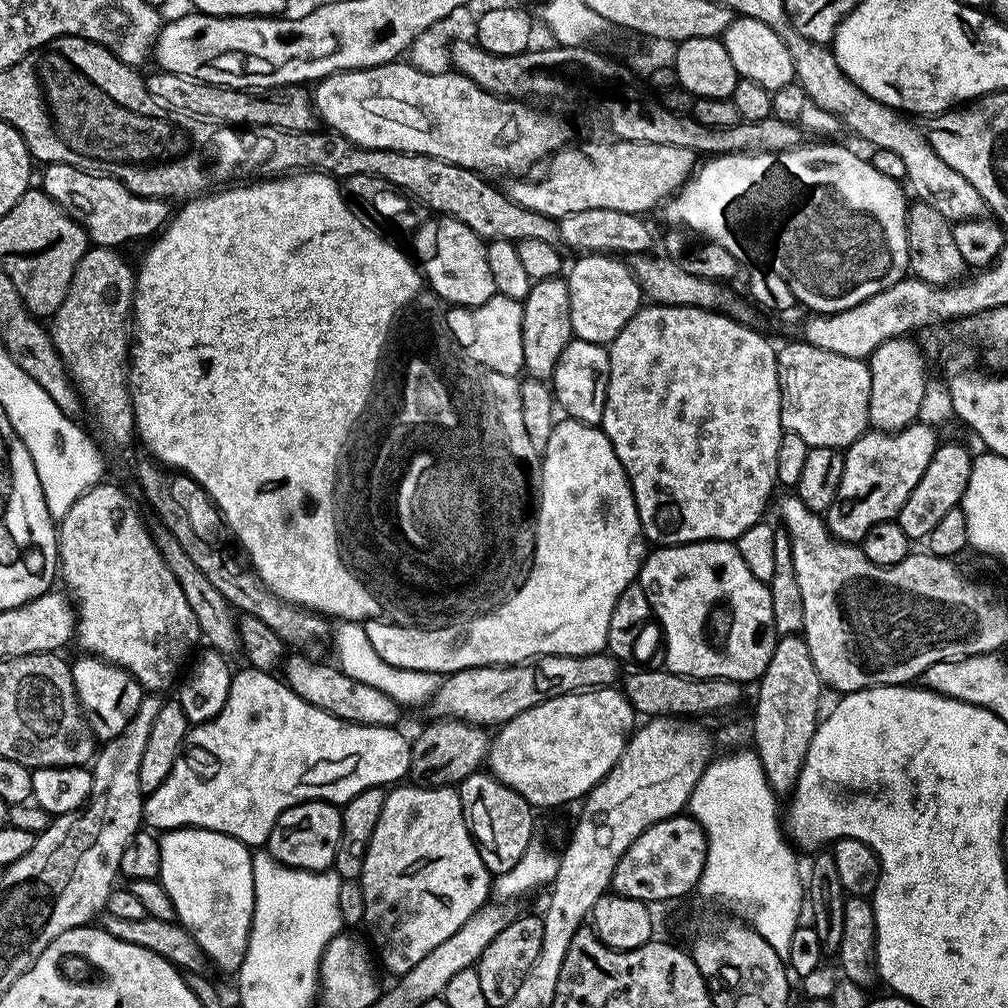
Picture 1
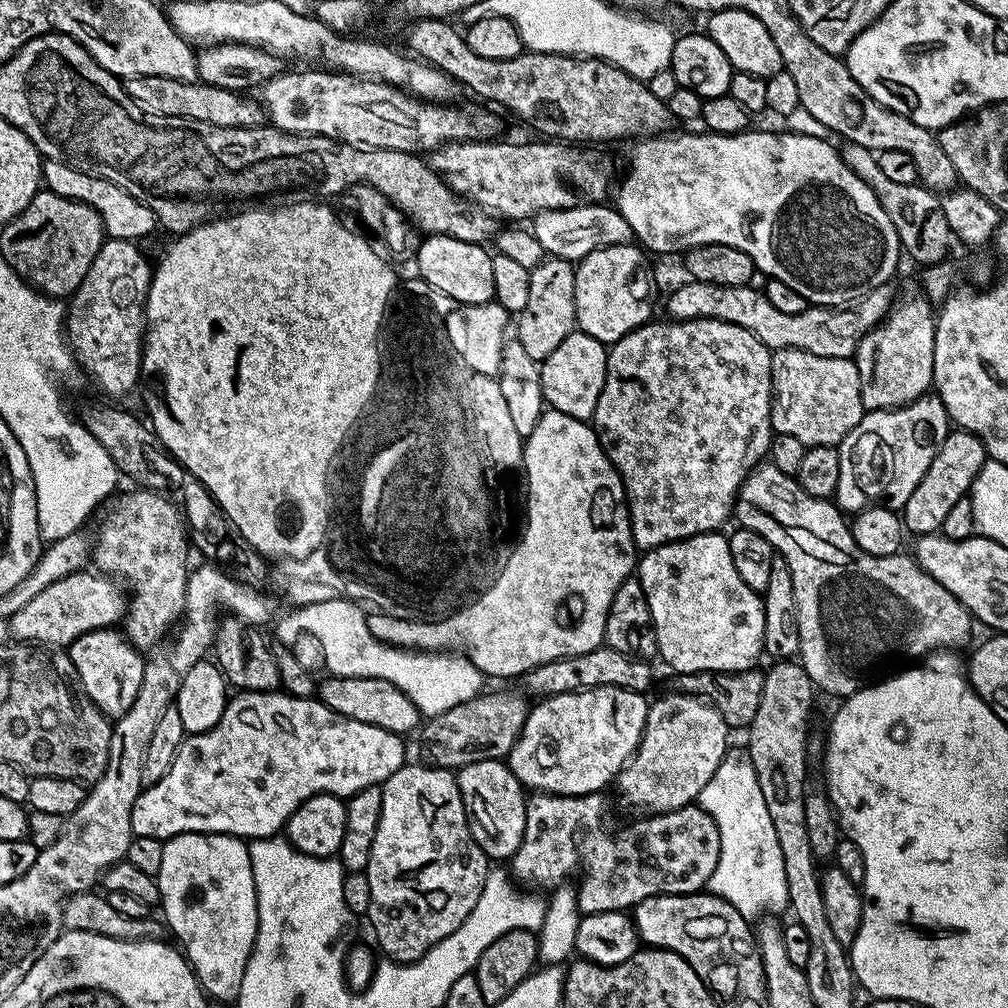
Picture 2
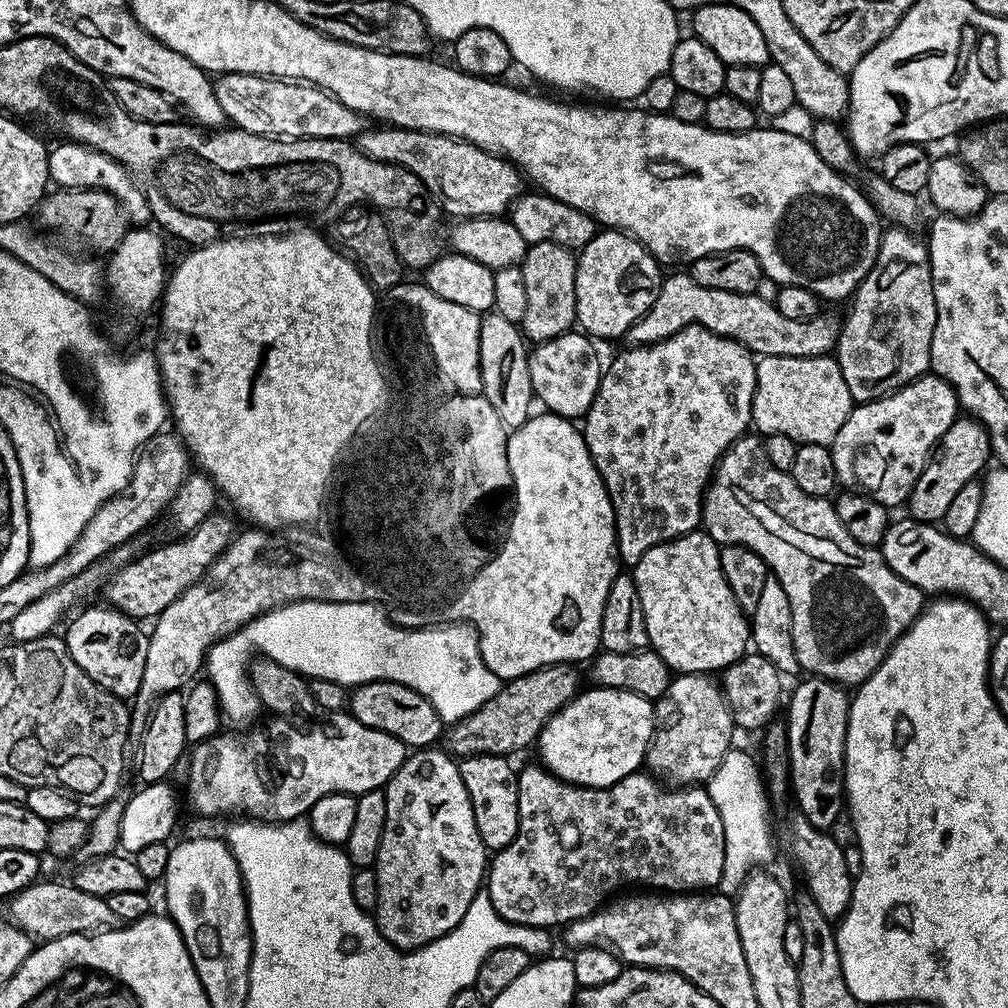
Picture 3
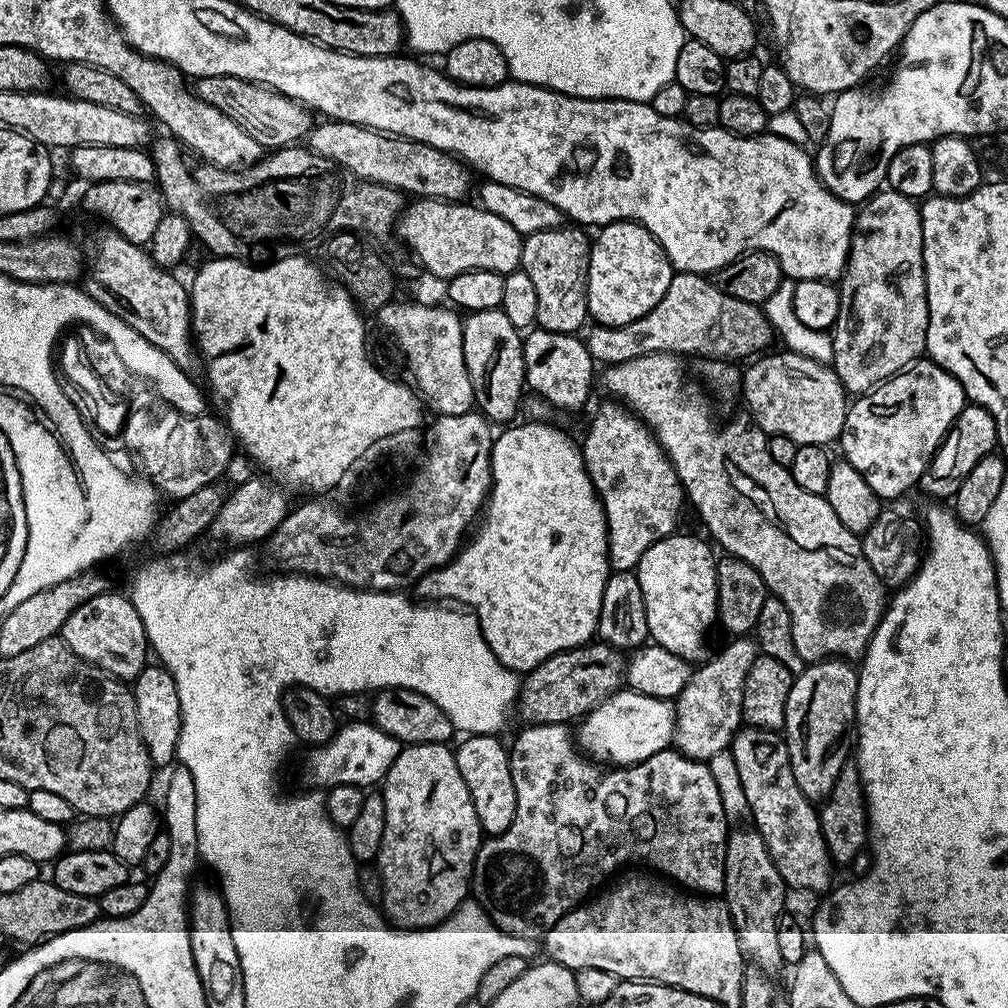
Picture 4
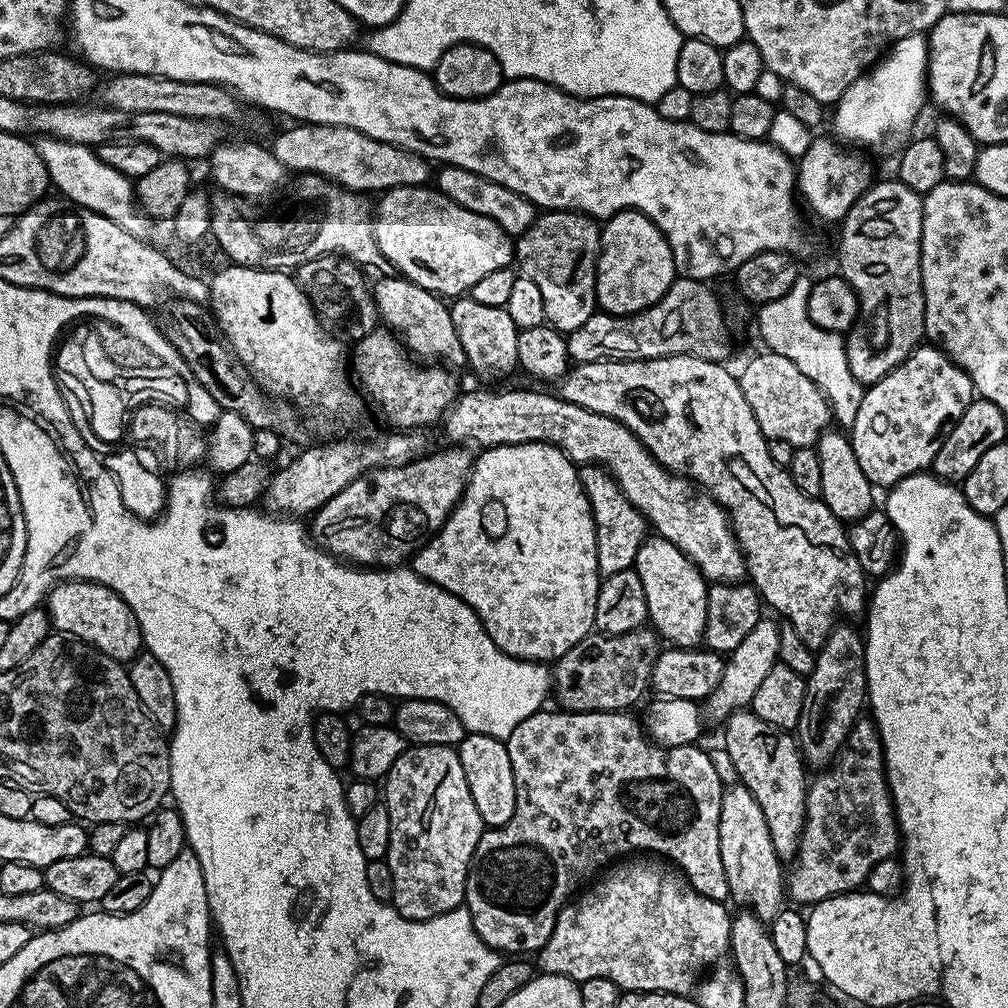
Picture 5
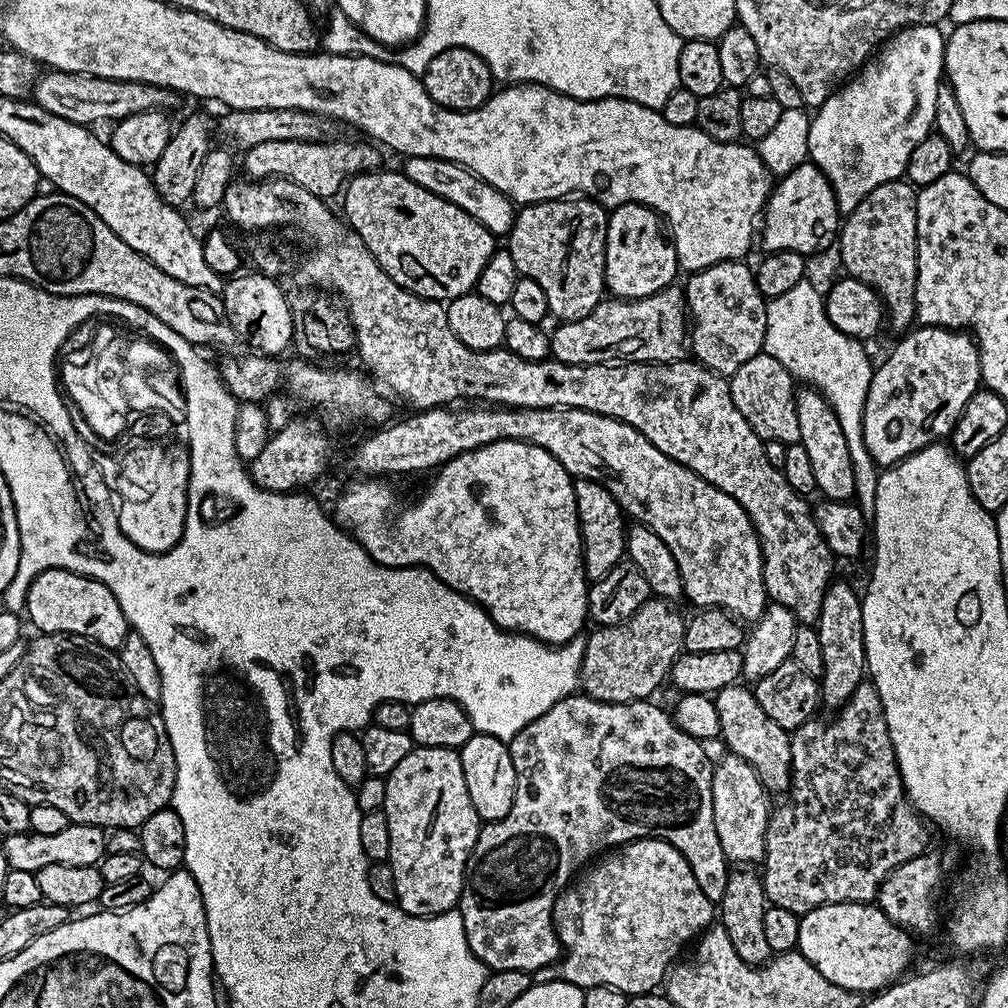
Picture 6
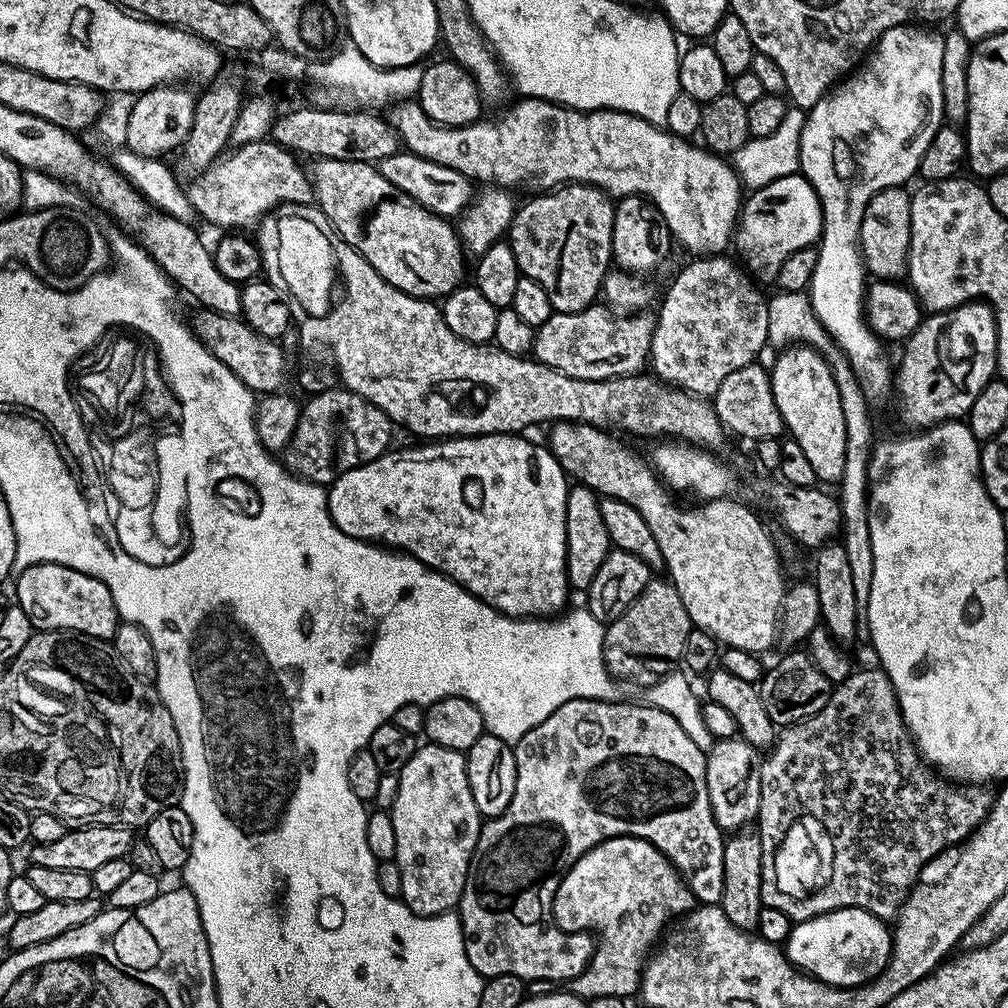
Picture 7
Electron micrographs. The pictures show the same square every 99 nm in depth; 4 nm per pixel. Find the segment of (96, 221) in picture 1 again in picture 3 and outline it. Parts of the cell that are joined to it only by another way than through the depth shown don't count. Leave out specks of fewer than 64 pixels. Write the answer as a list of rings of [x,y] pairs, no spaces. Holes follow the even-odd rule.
[[[60,142],[48,154],[48,179],[57,189],[61,188],[98,188],[109,192],[120,201],[126,209],[126,215],[133,225],[144,226],[152,220],[152,211],[148,199],[144,197],[144,189],[134,179],[131,171],[117,160],[112,160],[106,154],[95,152],[75,142]]]

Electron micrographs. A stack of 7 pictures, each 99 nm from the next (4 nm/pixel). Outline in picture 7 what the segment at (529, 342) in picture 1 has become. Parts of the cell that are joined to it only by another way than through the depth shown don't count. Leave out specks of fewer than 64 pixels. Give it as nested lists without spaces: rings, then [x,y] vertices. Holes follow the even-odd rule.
[[[565,184],[533,196],[536,196],[533,200],[525,204],[523,201],[517,207],[512,226],[506,233],[507,243],[512,245],[521,273],[546,290],[546,298],[550,298],[553,312],[581,312],[584,308],[593,307],[595,300],[592,299],[601,295],[604,277],[613,263],[612,235],[616,213],[613,197],[592,184]]]

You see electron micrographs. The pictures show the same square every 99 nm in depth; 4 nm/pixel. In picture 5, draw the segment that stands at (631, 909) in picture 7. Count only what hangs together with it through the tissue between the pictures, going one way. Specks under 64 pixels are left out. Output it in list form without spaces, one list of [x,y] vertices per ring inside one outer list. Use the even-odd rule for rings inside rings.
[[[632,854],[627,858],[617,859],[607,871],[597,875],[575,899],[560,909],[554,922],[554,930],[550,934],[546,946],[542,946],[539,950],[539,971],[550,976],[569,976],[570,979],[577,982],[589,980],[590,978],[610,978],[610,982],[614,982],[624,992],[669,992],[675,996],[689,995],[699,985],[705,973],[713,966],[719,965],[723,961],[720,960],[723,956],[725,959],[729,955],[728,947],[730,946],[730,926],[732,925],[733,913],[731,911],[727,912],[724,907],[725,905],[721,901],[715,900],[714,898],[706,898],[706,894],[699,892],[683,876],[680,869],[671,860],[663,856],[657,856],[655,854]]]

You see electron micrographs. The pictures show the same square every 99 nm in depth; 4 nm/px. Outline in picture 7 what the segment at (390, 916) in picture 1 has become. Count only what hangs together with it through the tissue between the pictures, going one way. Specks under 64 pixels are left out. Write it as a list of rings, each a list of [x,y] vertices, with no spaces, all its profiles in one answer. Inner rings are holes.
[[[425,743],[398,775],[398,794],[390,811],[398,837],[395,861],[402,870],[399,899],[415,916],[440,916],[459,905],[482,823],[470,790],[468,761],[465,753]]]

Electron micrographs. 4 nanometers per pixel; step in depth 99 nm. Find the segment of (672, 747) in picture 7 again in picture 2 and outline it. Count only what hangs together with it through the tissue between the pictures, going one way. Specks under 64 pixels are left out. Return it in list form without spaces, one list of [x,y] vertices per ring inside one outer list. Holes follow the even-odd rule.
[[[532,794],[527,797],[526,830],[518,850],[510,861],[510,872],[521,885],[532,890],[555,890],[576,867],[584,871],[578,885],[577,906],[581,913],[623,912],[635,909],[646,898],[655,896],[686,896],[696,894],[707,885],[719,858],[719,832],[714,818],[699,806],[676,809],[673,812],[648,814],[620,828],[613,834],[604,825],[603,795],[554,796]]]

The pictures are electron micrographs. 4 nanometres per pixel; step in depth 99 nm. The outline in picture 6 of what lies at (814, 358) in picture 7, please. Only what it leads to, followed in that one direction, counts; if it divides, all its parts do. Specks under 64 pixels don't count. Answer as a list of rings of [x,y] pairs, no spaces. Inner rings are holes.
[[[808,386],[797,391],[796,409],[798,410],[798,428],[800,444],[806,446],[806,455],[814,469],[816,492],[824,500],[851,501],[855,497],[854,466],[850,462],[850,450],[846,447],[846,437],[842,435],[842,426],[838,426],[838,414],[828,405],[828,400]]]

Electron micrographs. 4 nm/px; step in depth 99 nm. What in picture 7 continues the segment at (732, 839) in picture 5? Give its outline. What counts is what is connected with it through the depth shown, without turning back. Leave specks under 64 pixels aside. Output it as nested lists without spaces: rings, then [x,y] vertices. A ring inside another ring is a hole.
[[[733,738],[716,740],[712,749],[706,754],[706,790],[710,794],[710,806],[716,819],[716,825],[725,833],[735,834],[747,829],[748,824],[760,814],[760,795],[762,780],[760,779],[761,753],[753,744],[745,740]]]

